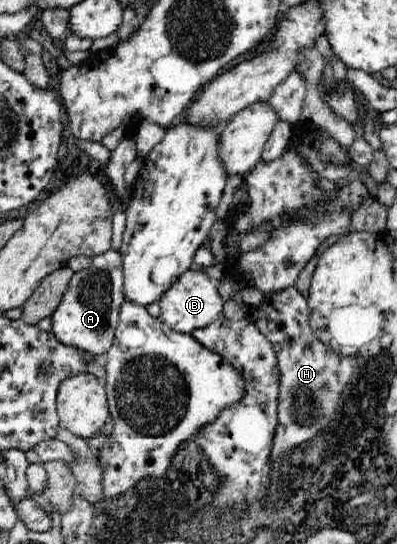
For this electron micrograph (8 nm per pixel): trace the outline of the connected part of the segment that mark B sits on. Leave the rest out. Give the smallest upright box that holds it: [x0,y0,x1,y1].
[160,268,224,334]

